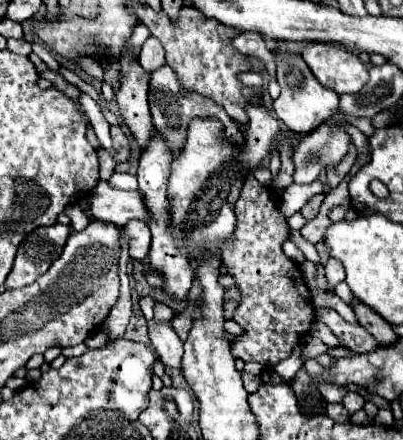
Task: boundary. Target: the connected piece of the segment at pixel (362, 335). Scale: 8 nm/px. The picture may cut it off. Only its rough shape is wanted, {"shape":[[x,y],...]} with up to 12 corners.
{"shape":[[319,308],[317,320],[329,326],[341,346],[357,354],[379,348],[359,324],[345,322],[335,310]]}

